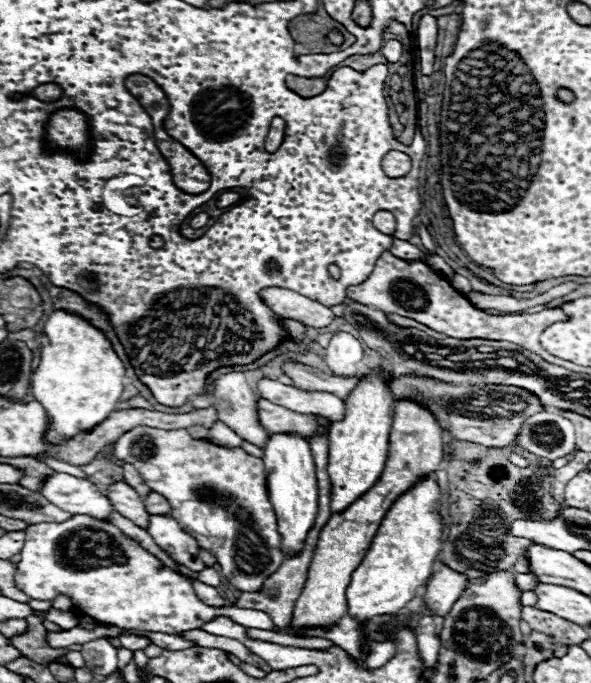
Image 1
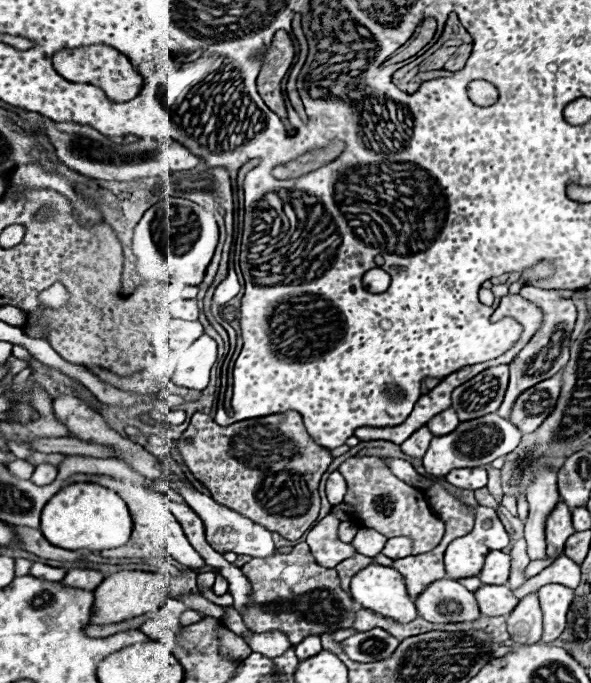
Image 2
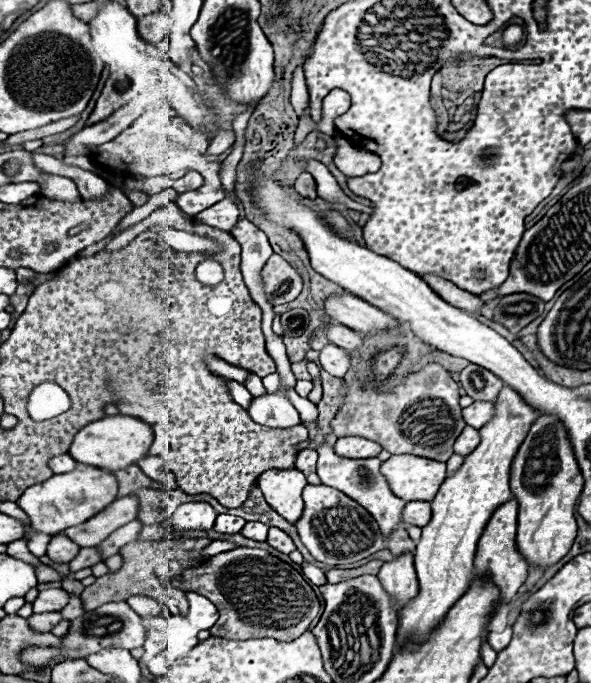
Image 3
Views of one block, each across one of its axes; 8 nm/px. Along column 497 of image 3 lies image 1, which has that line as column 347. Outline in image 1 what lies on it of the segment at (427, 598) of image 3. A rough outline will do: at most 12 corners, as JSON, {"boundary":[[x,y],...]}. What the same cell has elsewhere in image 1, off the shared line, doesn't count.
{"boundary":[[366,374],[330,426],[332,514],[370,490],[388,458],[392,394]]}

